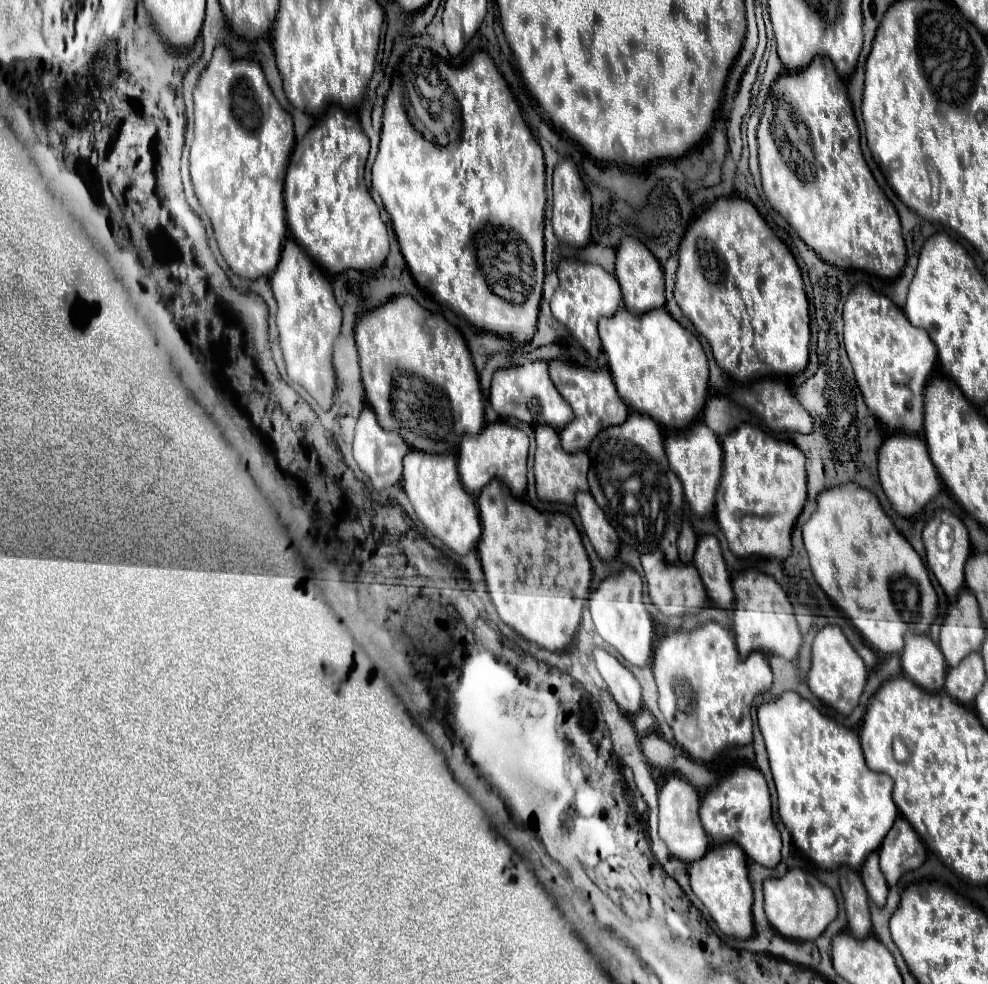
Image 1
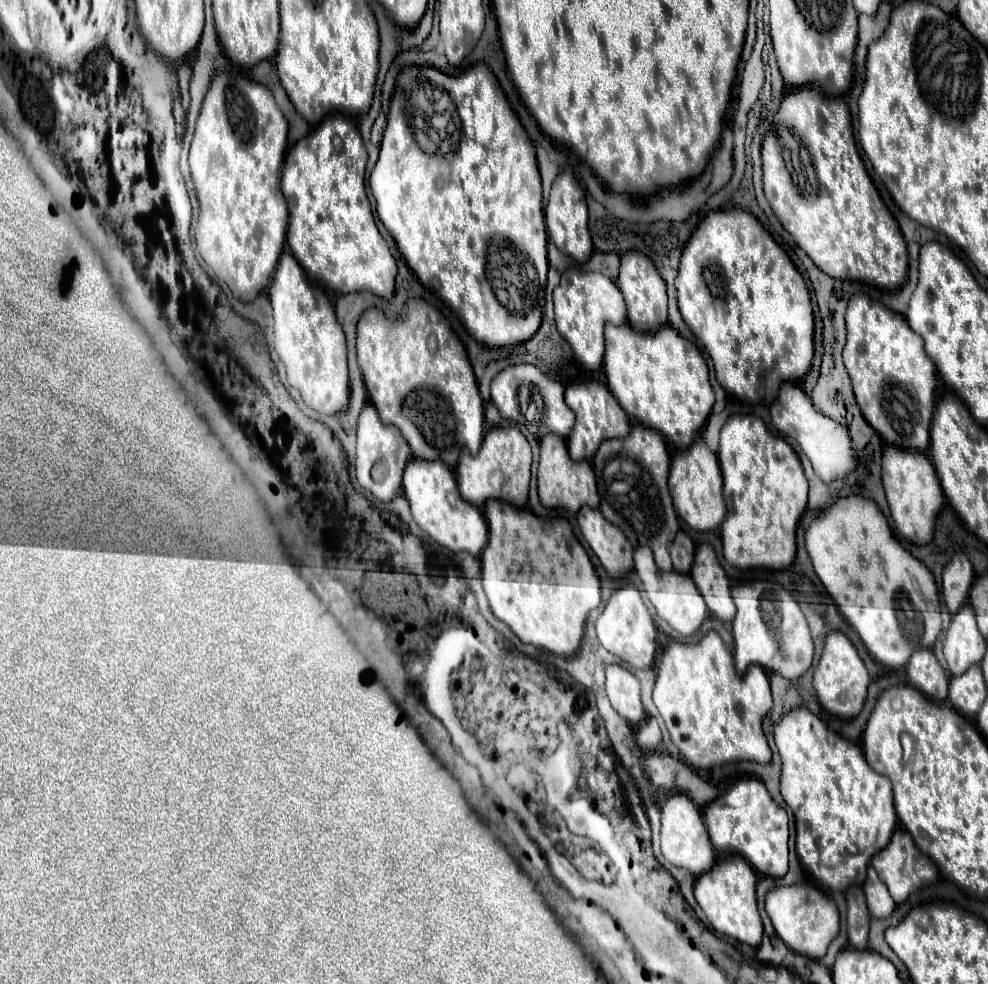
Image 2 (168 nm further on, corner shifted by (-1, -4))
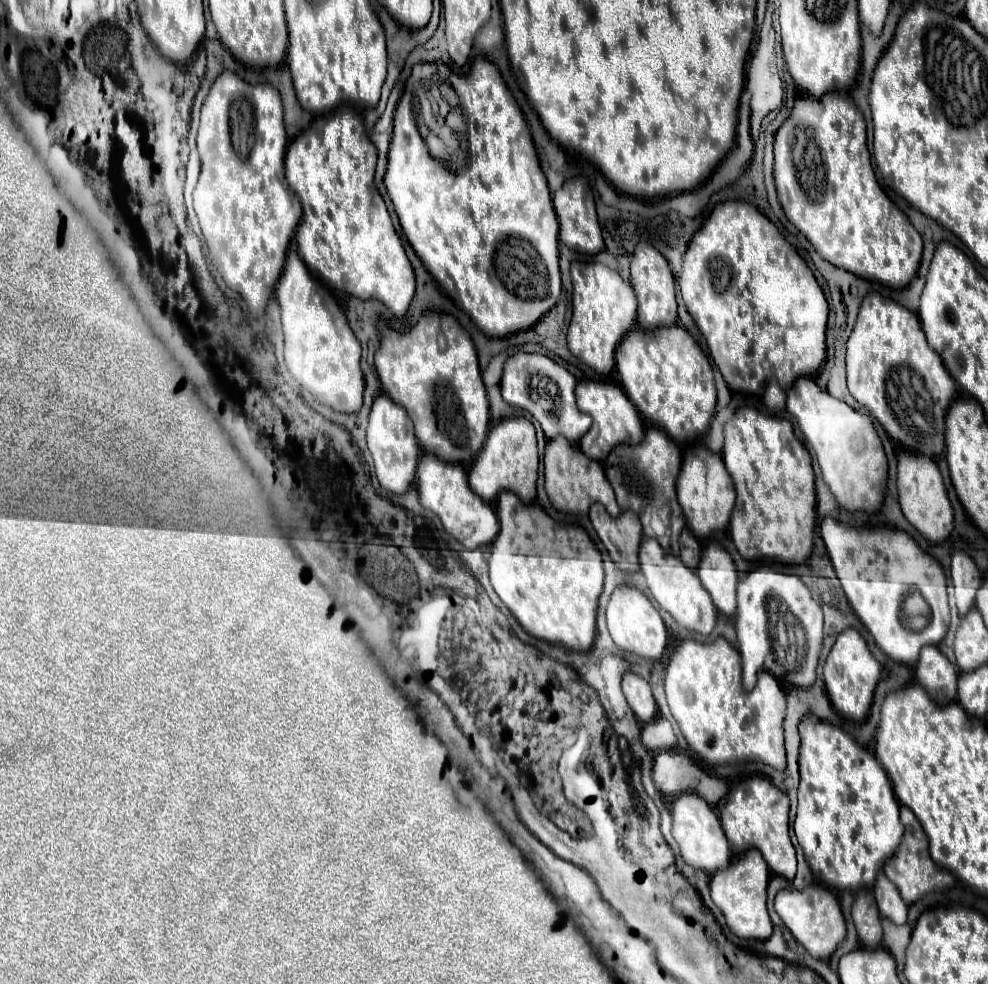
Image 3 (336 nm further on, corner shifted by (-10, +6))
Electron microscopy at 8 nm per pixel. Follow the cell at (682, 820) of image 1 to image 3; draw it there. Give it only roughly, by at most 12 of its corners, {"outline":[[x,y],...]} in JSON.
{"outline":[[702,797],[672,805],[682,859],[706,873],[728,867],[730,845]]}

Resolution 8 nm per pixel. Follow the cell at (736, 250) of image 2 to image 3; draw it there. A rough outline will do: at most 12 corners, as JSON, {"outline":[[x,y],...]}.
{"outline":[[750,203],[718,205],[680,295],[734,391],[826,359],[824,291]]}

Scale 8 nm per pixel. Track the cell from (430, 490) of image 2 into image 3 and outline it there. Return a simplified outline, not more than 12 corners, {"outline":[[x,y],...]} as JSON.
{"outline":[[432,453],[418,463],[422,507],[466,549],[500,531],[464,469]]}

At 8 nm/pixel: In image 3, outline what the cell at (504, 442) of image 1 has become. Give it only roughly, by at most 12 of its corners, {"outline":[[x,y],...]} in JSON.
{"outline":[[526,417],[490,429],[468,475],[490,503],[536,499],[536,429]]}

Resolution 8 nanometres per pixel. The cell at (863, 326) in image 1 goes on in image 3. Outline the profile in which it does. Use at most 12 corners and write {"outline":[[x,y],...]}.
{"outline":[[868,293],[850,395],[894,441],[944,451],[956,381],[918,315]]}

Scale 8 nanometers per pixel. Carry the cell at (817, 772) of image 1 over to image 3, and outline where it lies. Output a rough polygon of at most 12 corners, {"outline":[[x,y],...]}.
{"outline":[[800,723],[794,831],[830,889],[872,889],[902,841],[876,757]]}

